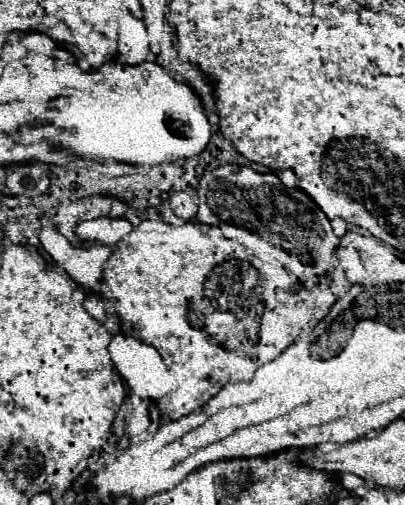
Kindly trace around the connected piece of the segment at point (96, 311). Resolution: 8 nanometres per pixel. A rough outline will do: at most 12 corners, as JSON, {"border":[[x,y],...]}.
{"border":[[95,295],[85,297],[81,307],[99,323],[105,321],[105,303]]}

